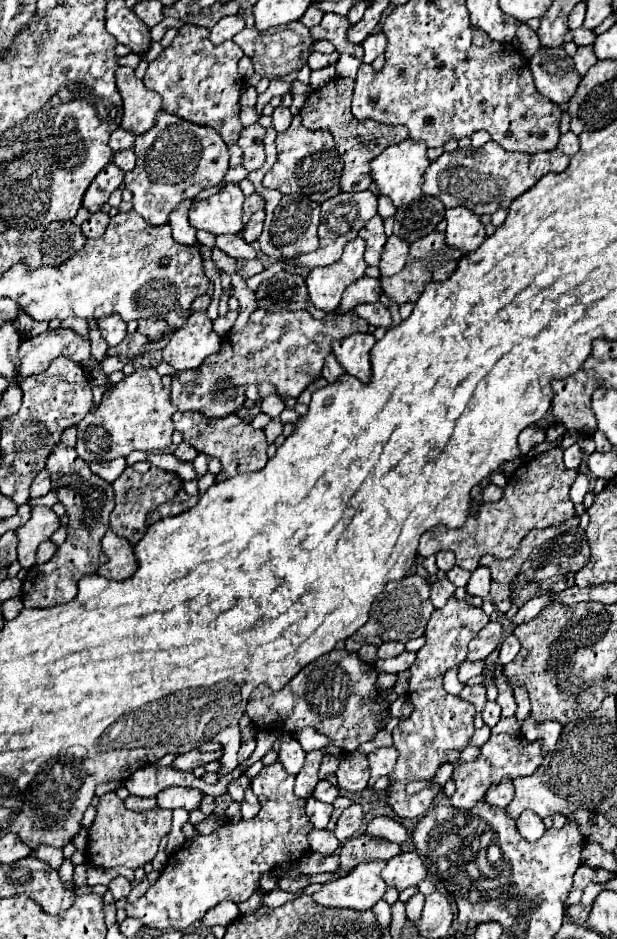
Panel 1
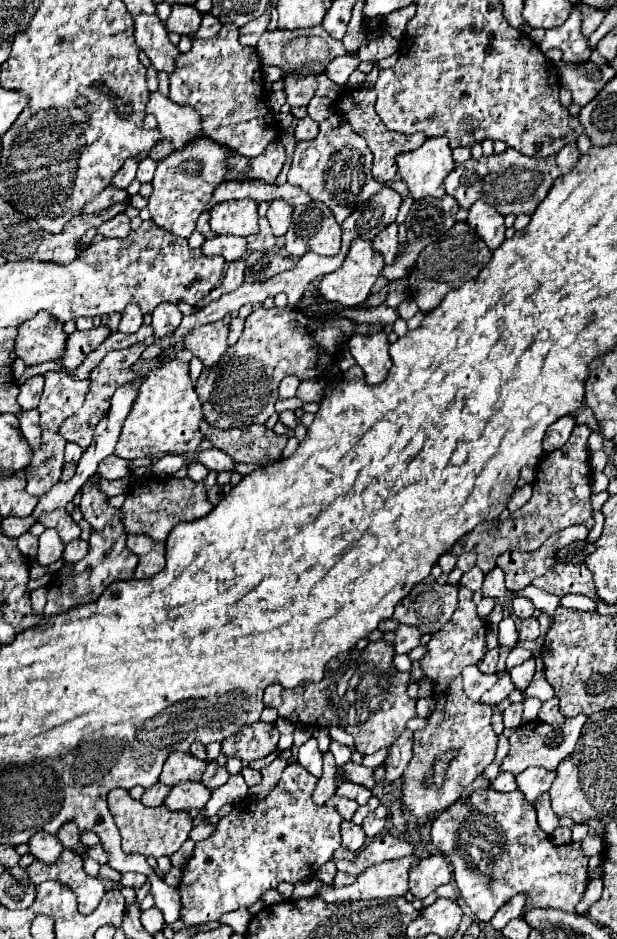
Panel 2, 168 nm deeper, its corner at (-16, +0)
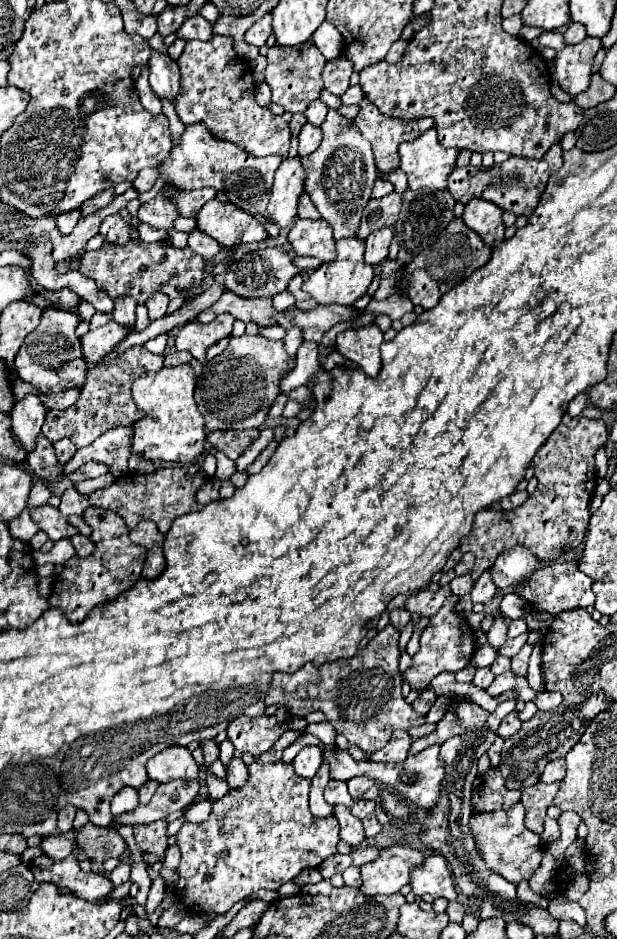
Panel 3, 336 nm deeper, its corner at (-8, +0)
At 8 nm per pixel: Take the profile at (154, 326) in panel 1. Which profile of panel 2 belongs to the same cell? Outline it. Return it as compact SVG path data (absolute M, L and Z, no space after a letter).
M160 304L152 312L152 328L156 338L168 338L182 320L182 312L174 304Z

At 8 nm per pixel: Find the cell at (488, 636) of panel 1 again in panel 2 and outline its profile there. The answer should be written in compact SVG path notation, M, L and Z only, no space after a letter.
M492 648L492 650L488 650L484 654L484 658L482 658L482 662L480 662L478 668L482 672L486 672L486 674L494 674L496 672L496 660L498 660L498 648Z

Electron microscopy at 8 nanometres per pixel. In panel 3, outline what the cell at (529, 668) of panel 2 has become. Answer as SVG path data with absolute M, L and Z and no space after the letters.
M524 644L524 648L512 656L512 670L520 676L526 676L526 670L528 670L528 658L530 658L530 652L532 652L532 646L530 644Z

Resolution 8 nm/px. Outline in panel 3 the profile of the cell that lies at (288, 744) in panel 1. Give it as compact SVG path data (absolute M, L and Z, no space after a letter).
M316 746L302 748L292 764L296 768L296 774L300 774L302 778L314 778L322 764L322 752Z

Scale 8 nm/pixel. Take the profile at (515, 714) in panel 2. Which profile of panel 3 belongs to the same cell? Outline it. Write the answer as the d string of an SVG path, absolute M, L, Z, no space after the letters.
M510 712L504 720L502 720L502 724L500 724L500 728L498 728L498 736L500 738L512 738L518 730L520 730L520 726L522 726L522 722L520 722L520 718L518 718L518 712Z

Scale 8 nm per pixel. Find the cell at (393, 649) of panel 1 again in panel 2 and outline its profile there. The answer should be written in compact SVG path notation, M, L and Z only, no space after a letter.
M400 626L396 630L396 654L408 654L412 648L420 646L420 632L416 632L416 628L412 626Z

